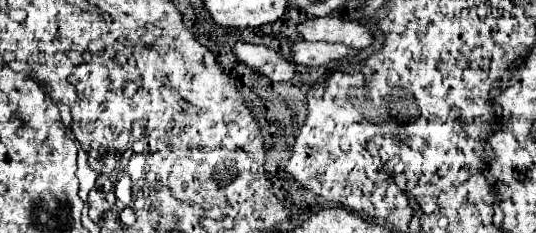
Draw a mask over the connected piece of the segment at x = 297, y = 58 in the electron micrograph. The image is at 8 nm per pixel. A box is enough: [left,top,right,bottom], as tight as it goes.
[291,41,355,67]

